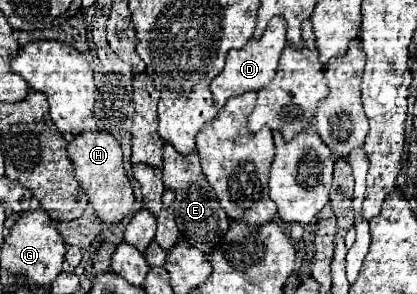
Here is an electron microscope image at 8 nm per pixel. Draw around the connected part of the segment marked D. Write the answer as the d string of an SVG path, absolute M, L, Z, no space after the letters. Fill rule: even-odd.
M277 16L277 18L271 18L271 22L267 24L267 32L261 38L251 38L243 48L229 52L223 72L211 82L211 92L215 96L215 106L223 108L223 104L231 96L239 96L239 94L245 94L245 92L265 88L265 84L269 84L273 80L275 72L277 72L277 62L281 58L281 52L283 52L285 44L287 44L285 20Z

